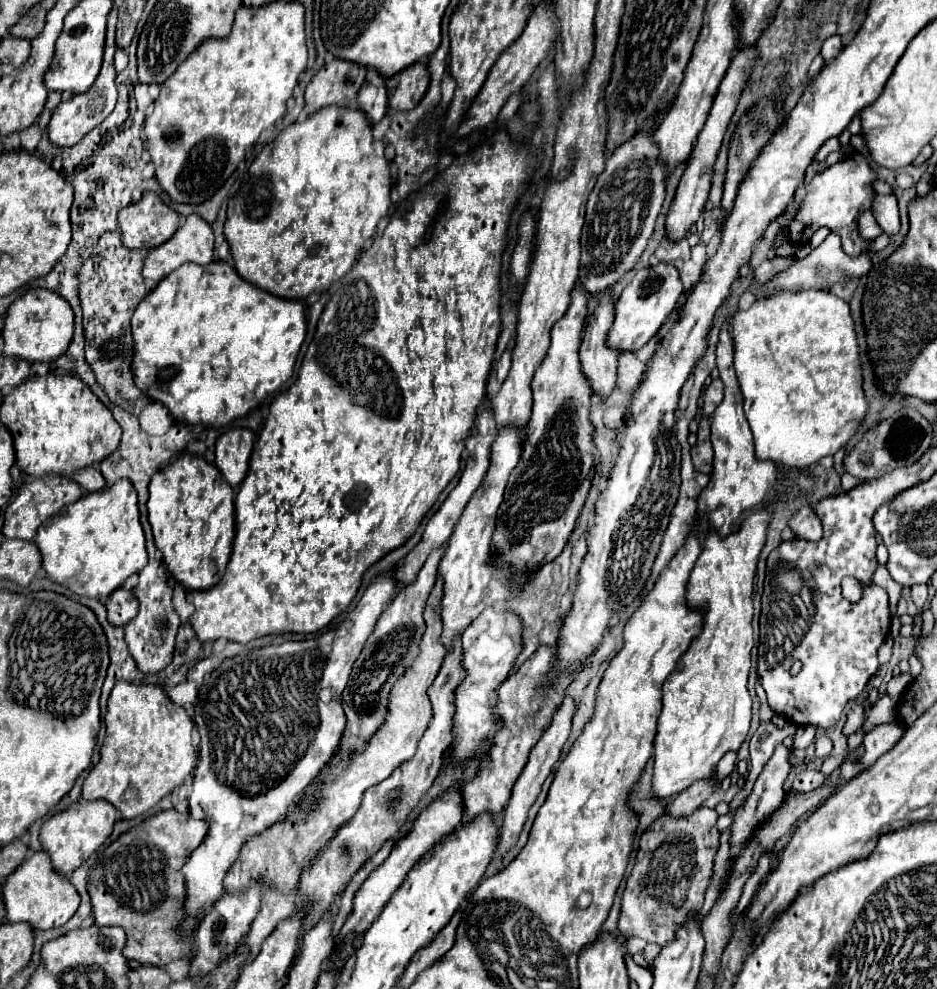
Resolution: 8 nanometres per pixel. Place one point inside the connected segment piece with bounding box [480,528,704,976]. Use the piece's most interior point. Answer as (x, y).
(581, 840)

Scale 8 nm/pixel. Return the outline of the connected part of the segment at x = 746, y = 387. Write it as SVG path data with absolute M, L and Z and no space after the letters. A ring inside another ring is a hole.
M806 290L800 294L784 292L784 294L772 296L768 300L756 300L750 310L736 312L736 318L732 320L732 338L736 342L734 368L738 370L738 382L740 382L742 396L744 396L744 412L746 412L748 424L752 428L754 442L756 442L756 456L760 460L774 460L782 468L806 468L810 464L816 464L822 456L836 454L860 430L860 426L868 414L868 400L866 400L866 394L862 388L864 378L862 378L862 364L860 364L860 348L858 348L854 320L852 320L848 302L844 302L842 298L838 298L826 290Z

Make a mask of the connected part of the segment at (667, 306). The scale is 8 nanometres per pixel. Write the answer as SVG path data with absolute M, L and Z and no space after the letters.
M658 262L654 266L638 270L634 280L626 286L616 302L616 318L608 332L608 344L618 350L640 350L666 322L670 312L682 294L682 280L676 266L668 262Z

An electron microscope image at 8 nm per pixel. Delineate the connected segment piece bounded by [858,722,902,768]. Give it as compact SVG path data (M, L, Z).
M890 722L890 724L880 724L876 726L872 732L866 734L864 738L864 756L858 760L858 764L862 768L868 768L870 764L876 762L876 758L880 758L882 754L886 754L896 742L898 738L902 736L902 728L896 724L896 722Z

